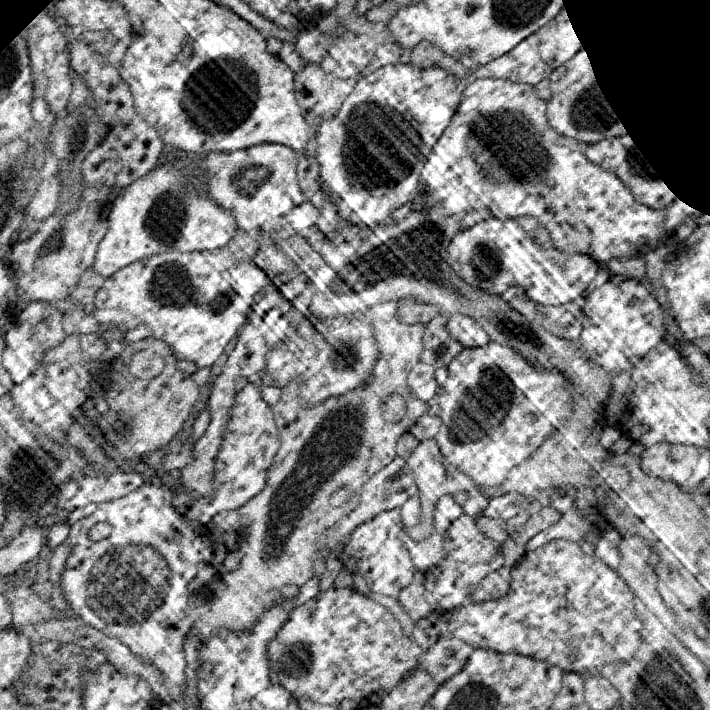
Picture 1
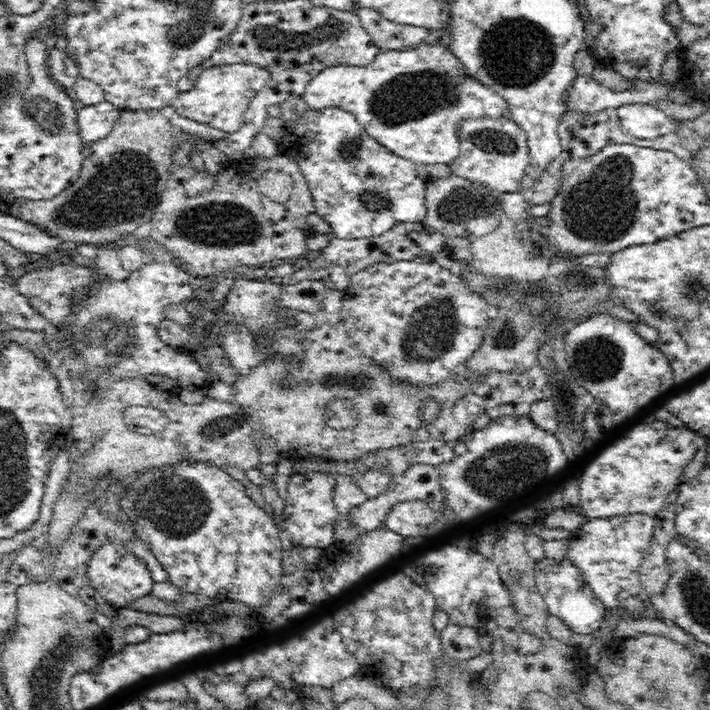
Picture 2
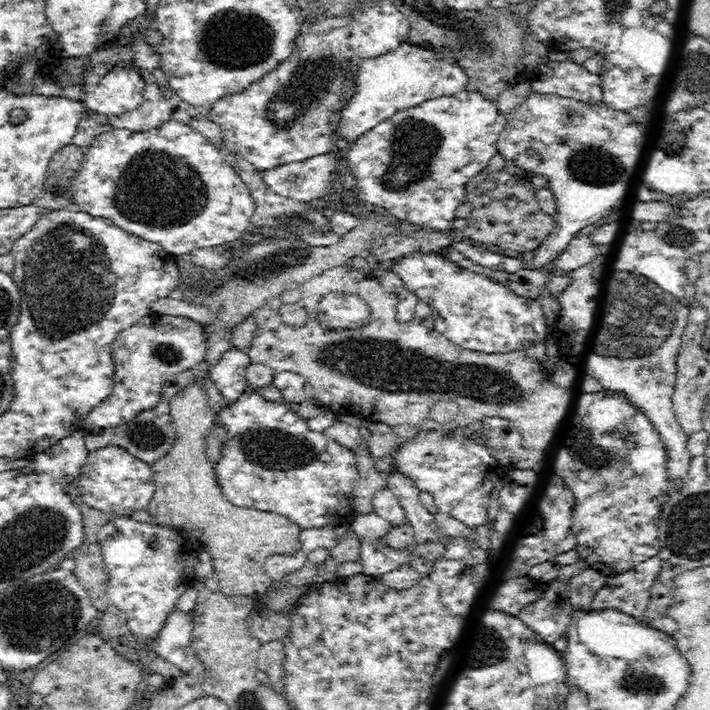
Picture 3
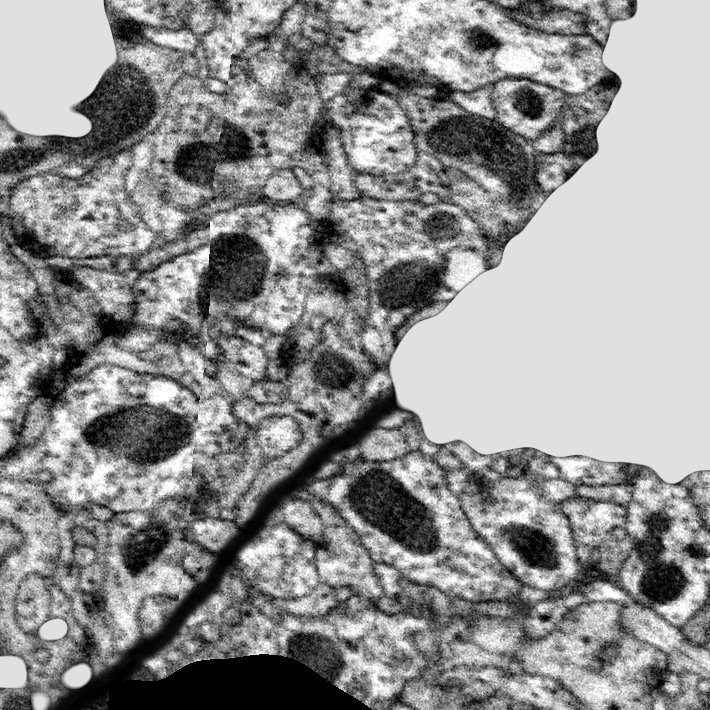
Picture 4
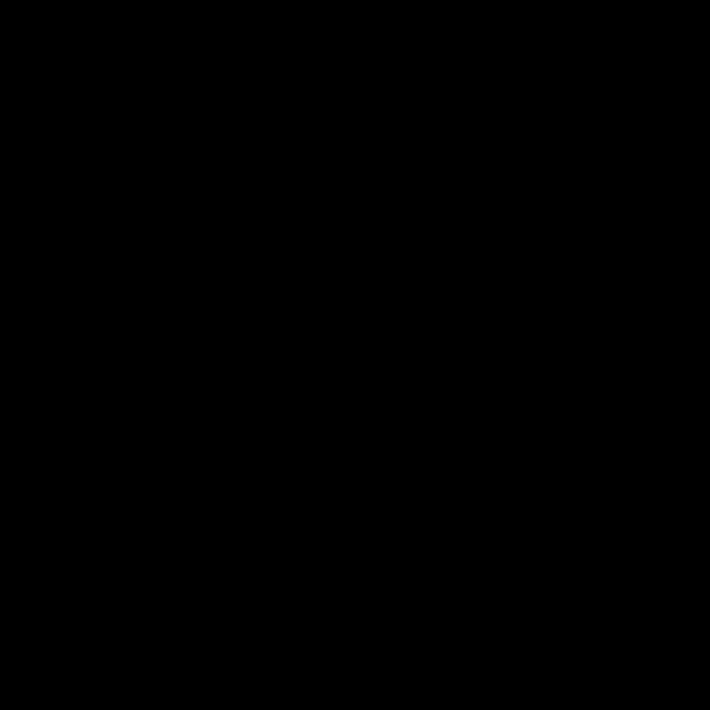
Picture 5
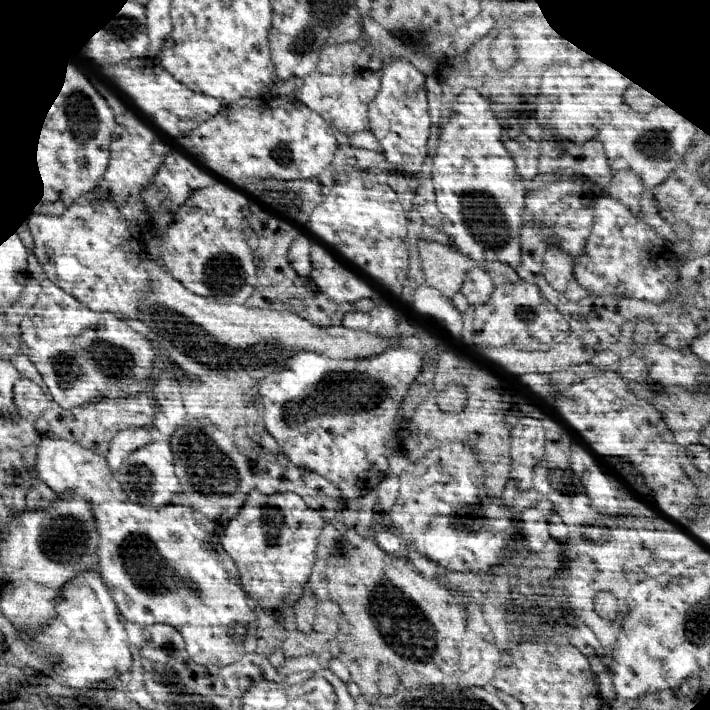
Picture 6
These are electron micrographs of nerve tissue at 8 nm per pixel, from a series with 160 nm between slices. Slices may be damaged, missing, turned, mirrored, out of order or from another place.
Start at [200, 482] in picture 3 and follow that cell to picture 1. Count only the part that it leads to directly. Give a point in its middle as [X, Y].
[402, 260]

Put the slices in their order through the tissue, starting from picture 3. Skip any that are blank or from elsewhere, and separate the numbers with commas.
3, 1, 2, 6, 4

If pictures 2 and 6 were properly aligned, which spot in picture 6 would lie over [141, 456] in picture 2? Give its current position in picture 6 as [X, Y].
[621, 510]

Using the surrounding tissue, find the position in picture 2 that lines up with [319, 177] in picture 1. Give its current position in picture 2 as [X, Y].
[535, 184]

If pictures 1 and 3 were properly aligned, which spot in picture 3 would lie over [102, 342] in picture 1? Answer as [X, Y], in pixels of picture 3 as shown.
[505, 135]

